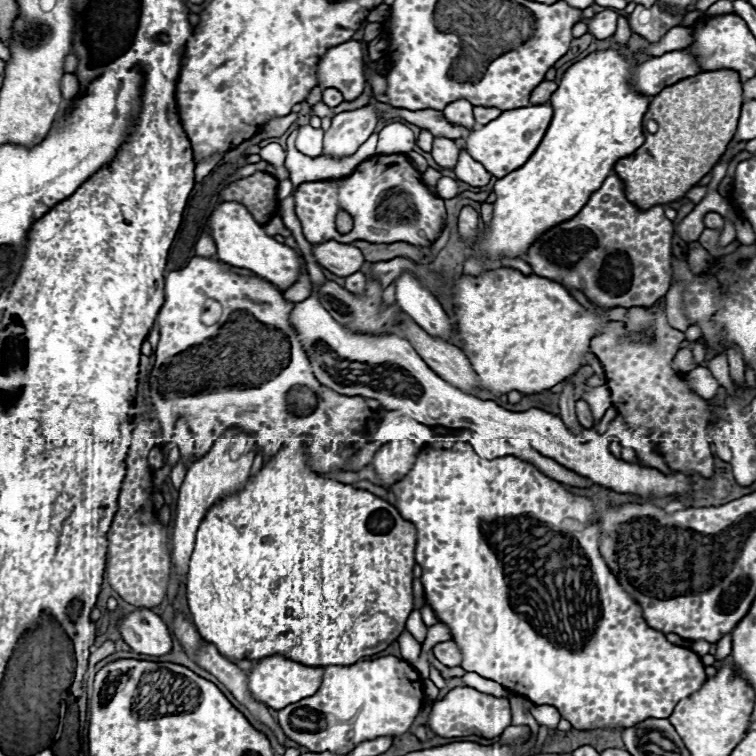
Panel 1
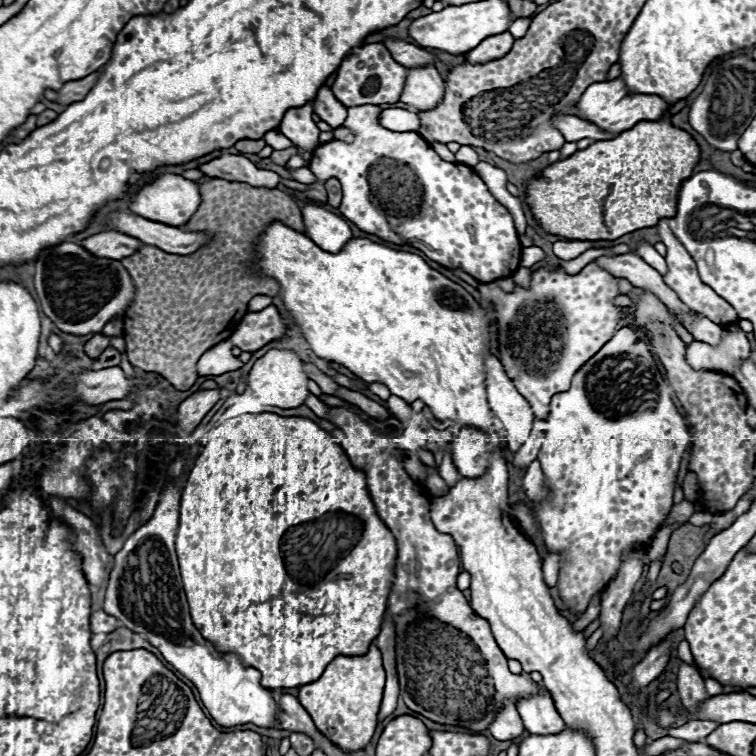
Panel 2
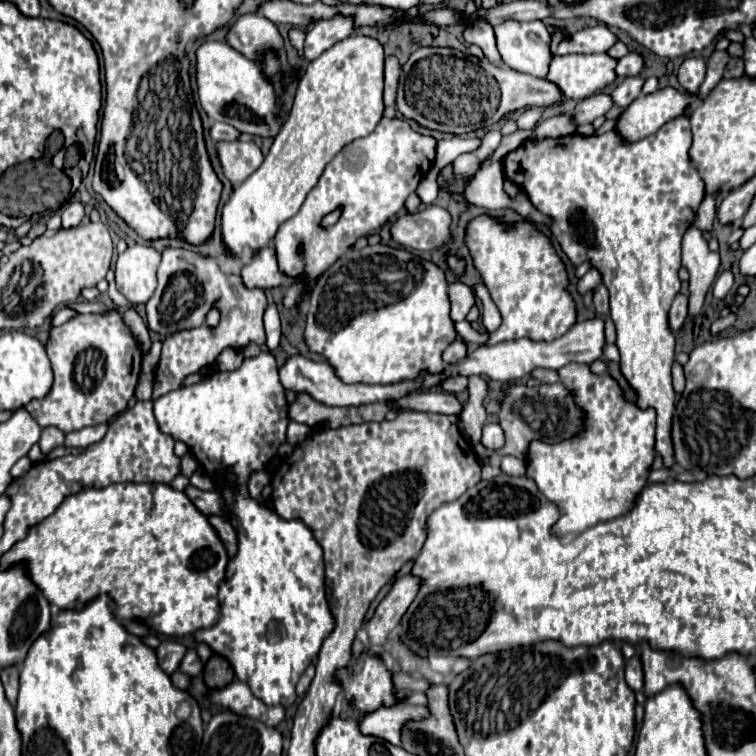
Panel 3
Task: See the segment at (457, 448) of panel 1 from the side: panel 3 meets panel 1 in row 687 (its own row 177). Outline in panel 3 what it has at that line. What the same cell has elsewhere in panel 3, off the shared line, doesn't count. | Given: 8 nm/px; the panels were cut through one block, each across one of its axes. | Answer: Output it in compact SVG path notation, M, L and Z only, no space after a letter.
M678 116L668 120L658 132L636 140L636 142L626 142L624 136L620 136L616 130L604 132L604 134L592 134L592 136L582 136L582 134L572 134L572 136L562 136L562 138L544 138L544 140L524 140L514 152L506 154L502 158L502 170L504 170L504 178L510 180L512 184L516 184L526 198L532 202L532 206L542 212L544 216L548 216L552 222L548 226L550 234L554 236L554 240L560 244L562 252L568 256L568 260L578 266L582 262L590 262L592 268L596 268L602 276L602 284L608 288L610 292L610 318L614 320L616 326L616 346L620 350L620 372L624 374L624 378L628 380L630 388L636 392L636 406L646 410L646 408L654 408L658 414L658 422L656 422L656 454L662 456L664 466L672 468L674 462L674 452L672 452L672 436L670 436L670 426L672 426L672 414L674 414L674 390L672 390L672 364L674 364L674 336L668 328L668 310L670 304L674 300L674 296L680 292L680 280L678 280L678 270L680 270L680 254L682 254L682 236L684 232L694 224L696 218L696 210L706 194L704 190L704 180L700 178L696 166L692 164L690 158L690 146L692 146L692 132L690 132L690 122L686 116Z

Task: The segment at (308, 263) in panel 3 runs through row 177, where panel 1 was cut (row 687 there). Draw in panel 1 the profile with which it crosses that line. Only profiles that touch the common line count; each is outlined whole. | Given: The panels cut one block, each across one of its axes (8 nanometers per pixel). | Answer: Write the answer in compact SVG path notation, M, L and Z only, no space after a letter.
M380 656L374 660L360 660L352 666L326 666L320 690L310 698L304 698L296 704L278 710L278 722L290 740L298 742L300 746L306 746L310 752L348 754L366 740L374 740L380 736L396 738L408 732L424 702L426 692L420 674L408 662L396 656Z

